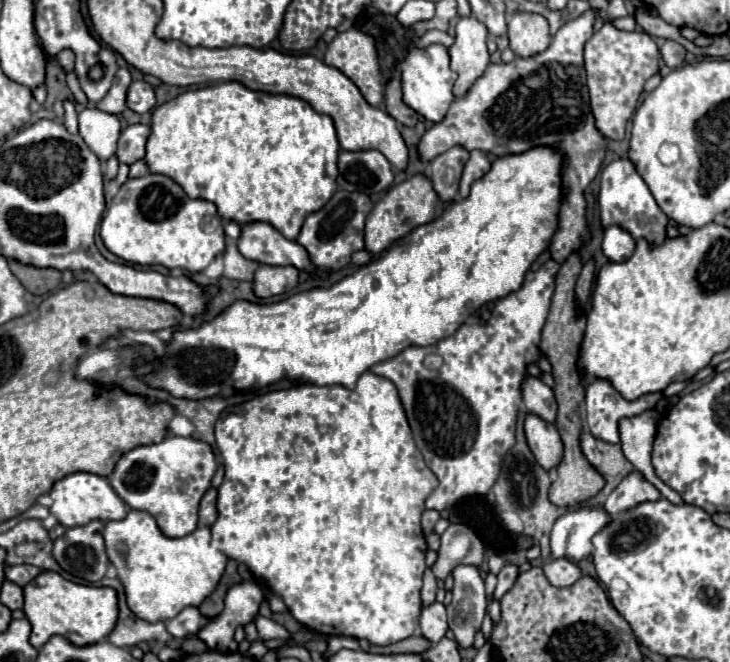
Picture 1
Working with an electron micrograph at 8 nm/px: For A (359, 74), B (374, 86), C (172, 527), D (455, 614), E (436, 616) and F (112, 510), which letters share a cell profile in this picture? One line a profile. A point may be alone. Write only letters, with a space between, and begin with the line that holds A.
A B
C
D
E
F

